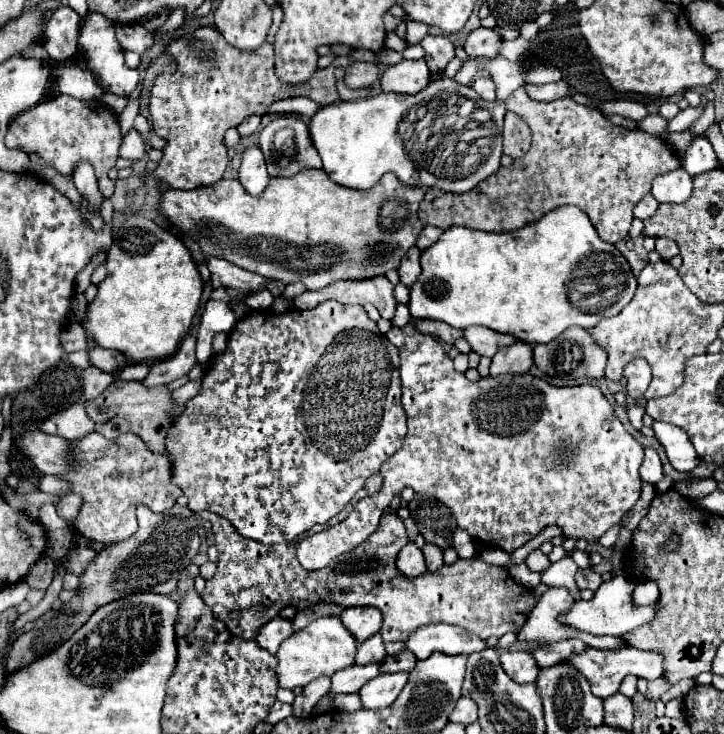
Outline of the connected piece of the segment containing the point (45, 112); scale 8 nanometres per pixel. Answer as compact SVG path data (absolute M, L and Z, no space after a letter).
M60 95L56 101L44 101L24 111L8 125L6 133L8 149L22 149L26 155L38 155L46 165L54 167L64 177L72 177L76 165L80 161L88 161L96 171L96 179L104 197L114 193L114 181L108 177L108 171L118 159L120 143L122 131L116 113L102 103L76 101L68 95Z

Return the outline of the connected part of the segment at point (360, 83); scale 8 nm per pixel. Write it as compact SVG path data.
M356 61L352 67L346 69L346 77L344 83L350 89L362 89L362 87L372 87L378 81L380 69L376 63L362 63Z

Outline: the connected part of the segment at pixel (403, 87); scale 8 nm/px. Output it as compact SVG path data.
M424 59L400 61L384 71L380 77L382 91L416 95L430 83L430 69Z

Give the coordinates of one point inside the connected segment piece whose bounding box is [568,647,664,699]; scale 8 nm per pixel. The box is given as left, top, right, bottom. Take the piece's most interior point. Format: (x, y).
(604, 669)

